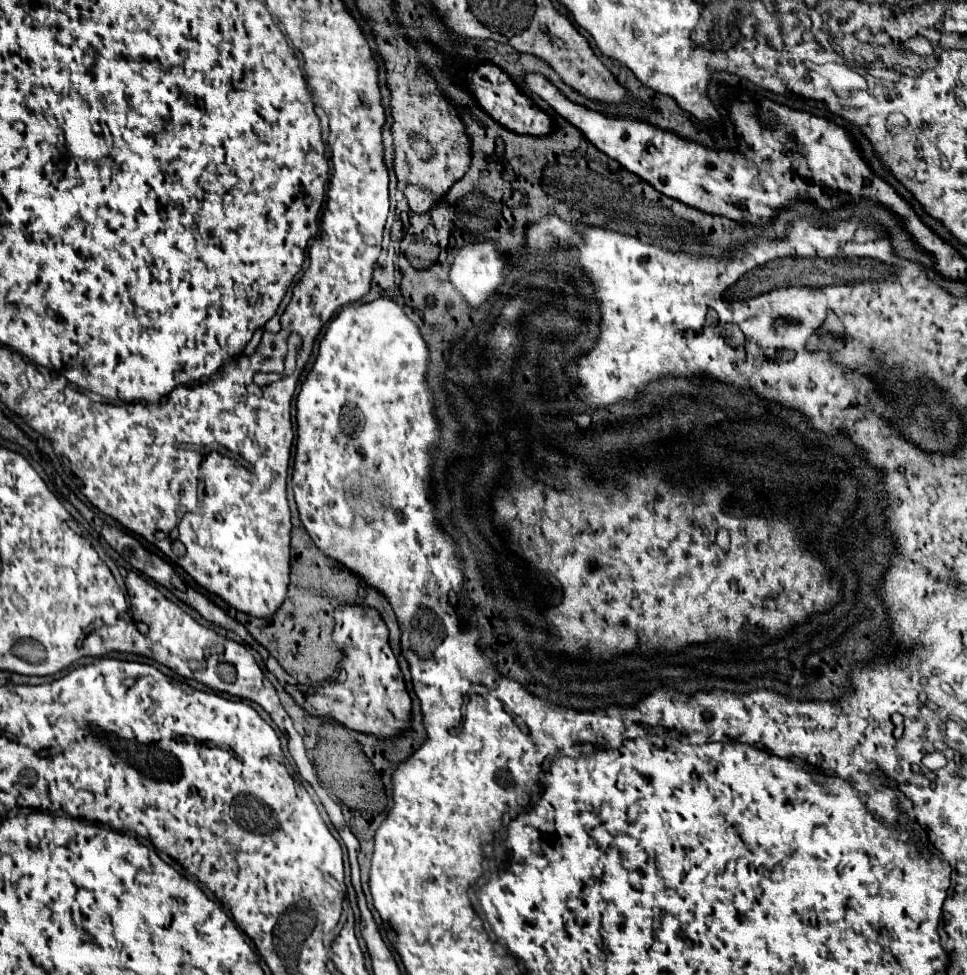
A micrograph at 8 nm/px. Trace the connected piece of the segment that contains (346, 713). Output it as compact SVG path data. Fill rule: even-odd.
M339 604L333 616L335 630L339 630L339 646L347 652L339 668L347 674L353 672L353 682L351 688L339 688L339 696L335 696L337 710L327 712L327 716L351 730L373 734L377 738L391 738L399 734L411 720L411 698L399 670L399 662L389 646L389 632L383 624L383 616L379 616L375 608L363 608L359 604ZM339 704L343 704L343 710L339 710Z

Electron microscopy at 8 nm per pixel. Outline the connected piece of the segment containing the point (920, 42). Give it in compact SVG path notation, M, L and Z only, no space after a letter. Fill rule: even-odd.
M915 34L915 36L909 40L909 48L911 48L913 52L921 54L921 56L927 56L927 54L931 54L931 52L933 52L933 48L931 48L929 40L927 40L925 36L919 36L919 34Z

